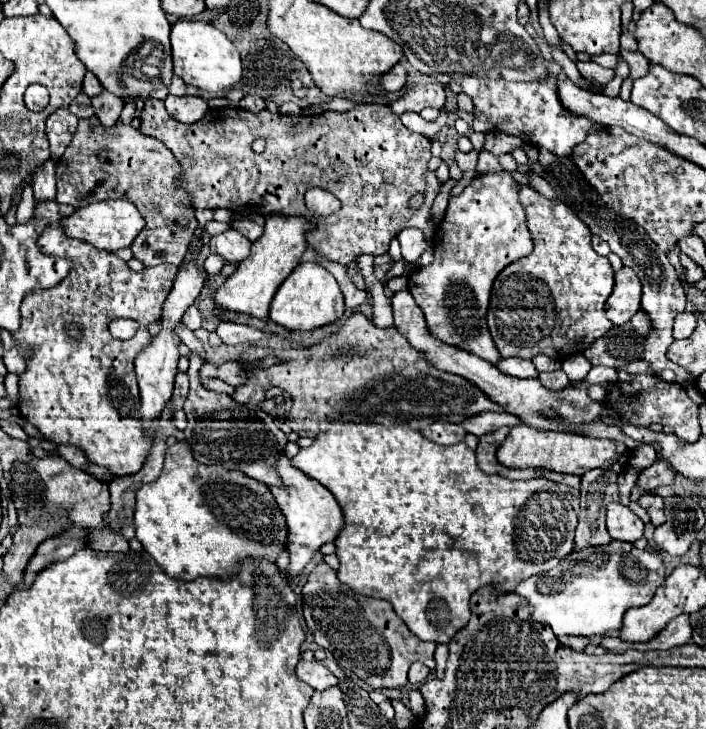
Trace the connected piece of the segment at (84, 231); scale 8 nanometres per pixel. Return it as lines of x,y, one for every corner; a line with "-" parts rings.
108,199
108,201
90,203
86,207
80,207
70,217
62,219
62,225
70,237
82,239
104,251
118,251
118,249
130,247
134,237
138,237
138,233
144,229
146,223
142,221
142,215
138,213
134,203
128,203
126,199

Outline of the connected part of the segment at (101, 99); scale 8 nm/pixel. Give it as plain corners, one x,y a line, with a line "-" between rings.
104,89
100,95
92,97
92,107
102,125
114,125
120,119
124,103
120,101
120,97
114,97
110,91

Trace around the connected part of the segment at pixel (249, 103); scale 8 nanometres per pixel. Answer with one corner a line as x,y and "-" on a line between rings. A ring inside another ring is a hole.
246,95
240,101
240,107
248,109
248,111
262,111
264,109
264,99
260,95

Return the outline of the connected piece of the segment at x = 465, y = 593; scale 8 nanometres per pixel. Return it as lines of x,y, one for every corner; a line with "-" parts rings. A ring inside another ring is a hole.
330,421
328,431
320,433
314,443
308,449
300,449
298,455
292,459
292,465
298,467
304,475
316,479
322,483
340,503
346,525
336,537
336,547
338,547
338,559
340,559
340,569
338,569
338,579
356,593
366,596
390,601
396,615
408,625
408,629
420,637
422,641
434,641
434,643
448,643
470,619
470,609
468,601
470,595
484,587
494,583
502,593
514,591
516,585
532,575
546,573
548,569
556,567
560,559
564,559
572,549
574,549
574,529
576,529
576,511
572,509
570,501
562,495
558,485
550,479
544,477
534,477
528,481
510,481
500,475
486,475
482,469
476,465
476,453
466,445
466,443
456,443
450,447
442,447
426,437
422,437
420,431
410,429
410,427
382,427
378,423
352,423
352,421

